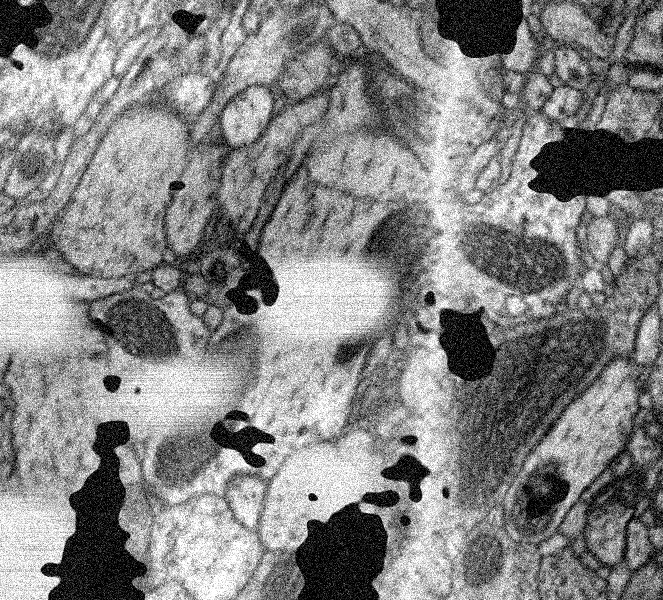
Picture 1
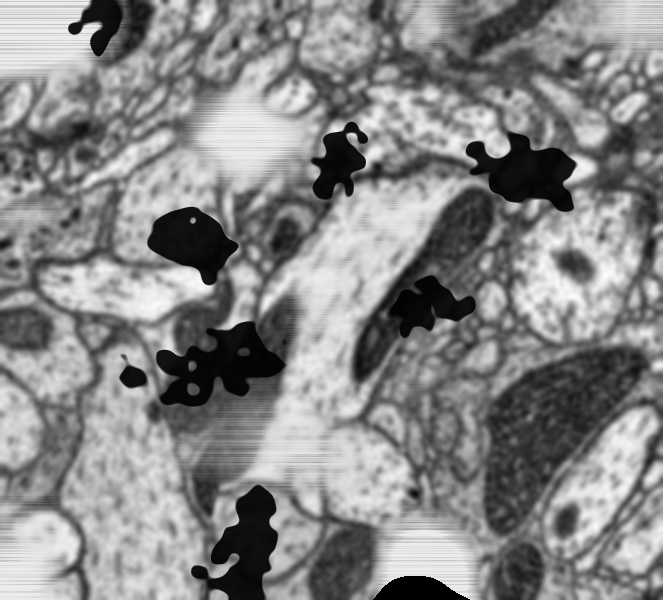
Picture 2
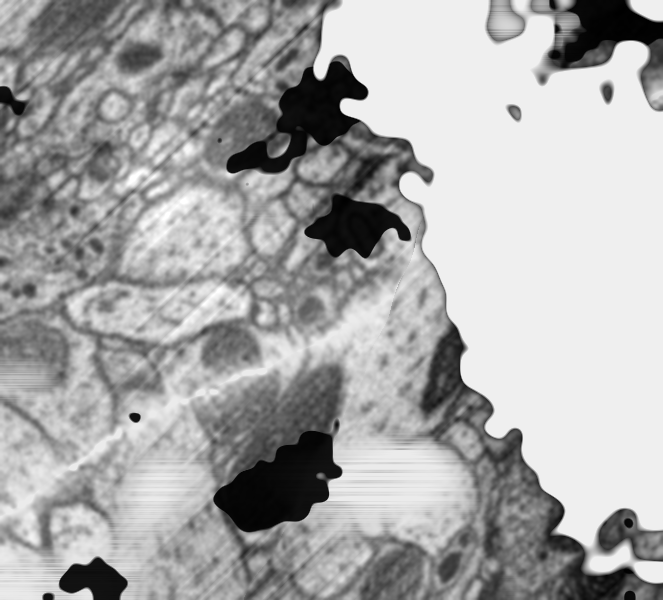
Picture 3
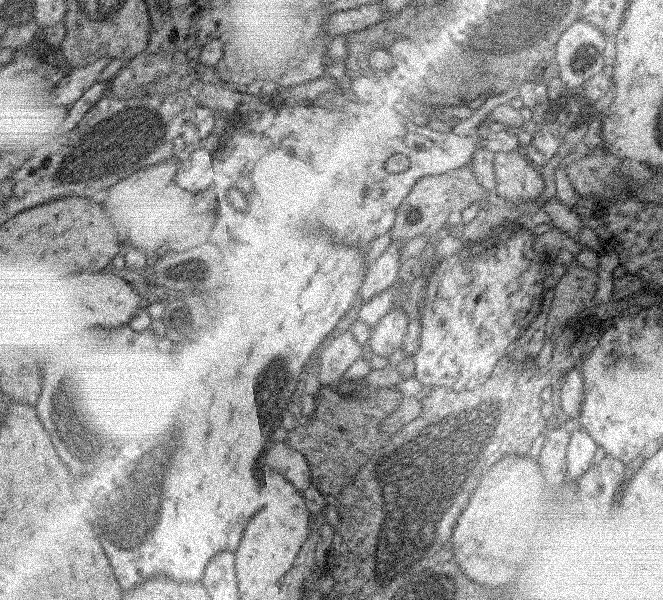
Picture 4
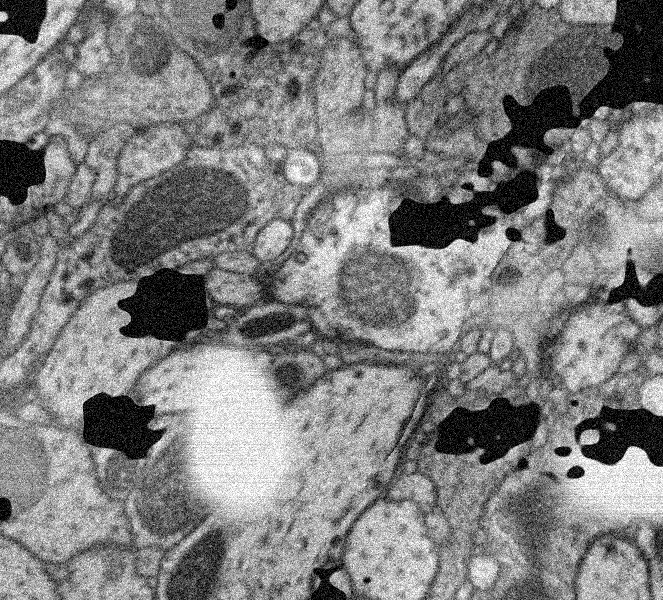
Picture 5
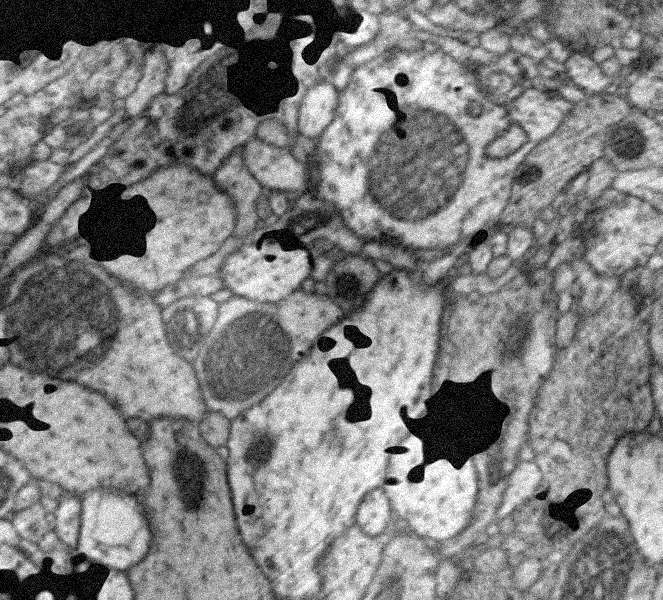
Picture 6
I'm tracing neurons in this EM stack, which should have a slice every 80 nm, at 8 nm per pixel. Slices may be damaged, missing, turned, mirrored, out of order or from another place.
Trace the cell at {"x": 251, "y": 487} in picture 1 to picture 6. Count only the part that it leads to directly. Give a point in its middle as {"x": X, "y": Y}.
{"x": 373, "y": 513}

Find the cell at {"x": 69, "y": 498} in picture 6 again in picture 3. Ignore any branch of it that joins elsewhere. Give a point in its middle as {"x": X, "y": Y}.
{"x": 31, "y": 528}

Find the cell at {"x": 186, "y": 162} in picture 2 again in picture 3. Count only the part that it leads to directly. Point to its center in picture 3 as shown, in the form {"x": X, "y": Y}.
{"x": 197, "y": 232}

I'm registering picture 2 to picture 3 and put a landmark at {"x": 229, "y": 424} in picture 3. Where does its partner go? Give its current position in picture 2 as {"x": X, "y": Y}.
{"x": 189, "y": 423}

